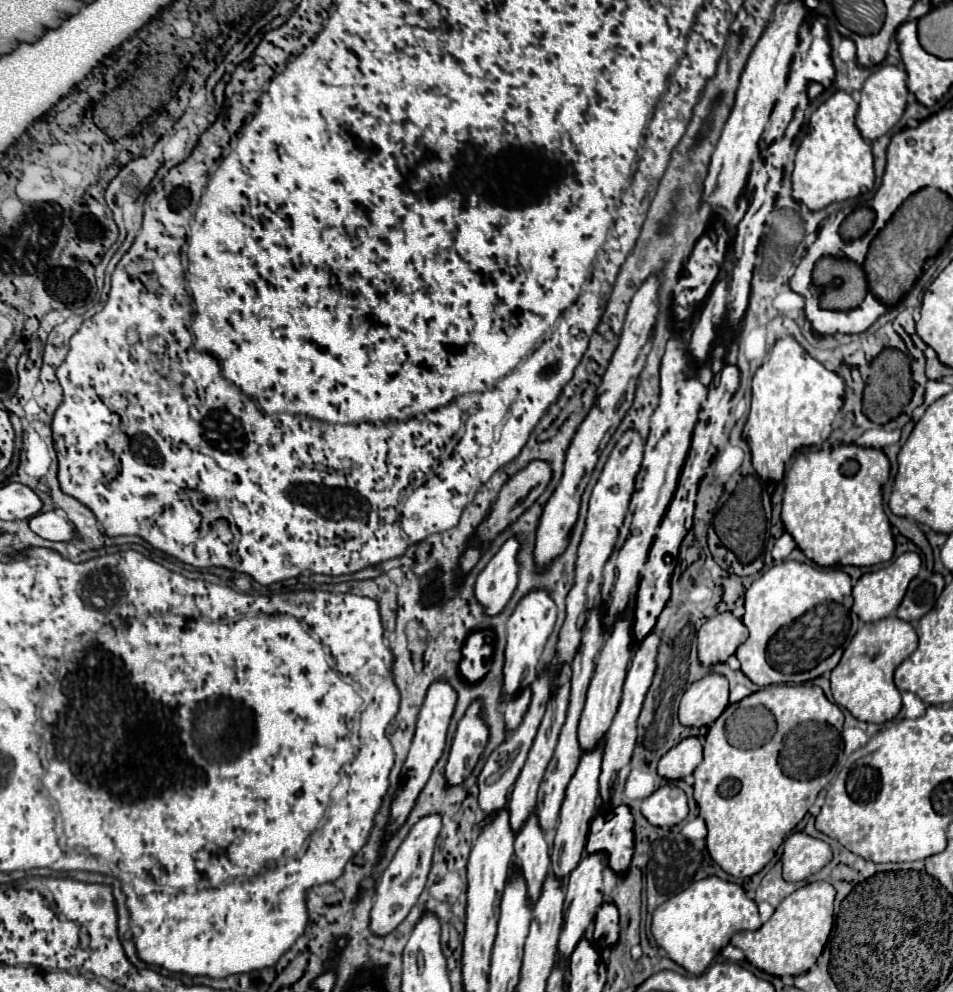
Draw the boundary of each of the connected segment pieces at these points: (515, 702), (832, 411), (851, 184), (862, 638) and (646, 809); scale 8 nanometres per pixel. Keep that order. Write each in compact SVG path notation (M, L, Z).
M524 689L504 705L506 731L514 731L522 723L522 717L524 717L524 713L528 709L528 703L530 703L530 689Z
M792 337L778 339L770 359L752 377L752 401L742 439L750 445L752 465L762 481L780 481L786 461L800 449L830 437L830 425L842 407L844 383L822 363L812 359Z
M836 91L810 117L810 129L798 147L792 171L792 197L810 211L820 211L830 203L852 199L874 187L872 149L854 125L856 111L854 99L844 91Z
M896 615L862 625L862 629L844 649L840 663L830 675L832 695L836 705L848 709L856 719L868 723L886 723L894 719L902 707L902 701L900 701L900 691L892 681L892 675L894 669L906 657L910 657L916 647L918 647L918 637L914 627L898 619Z
M664 785L642 801L642 815L656 827L674 827L688 815L686 793L680 787Z

